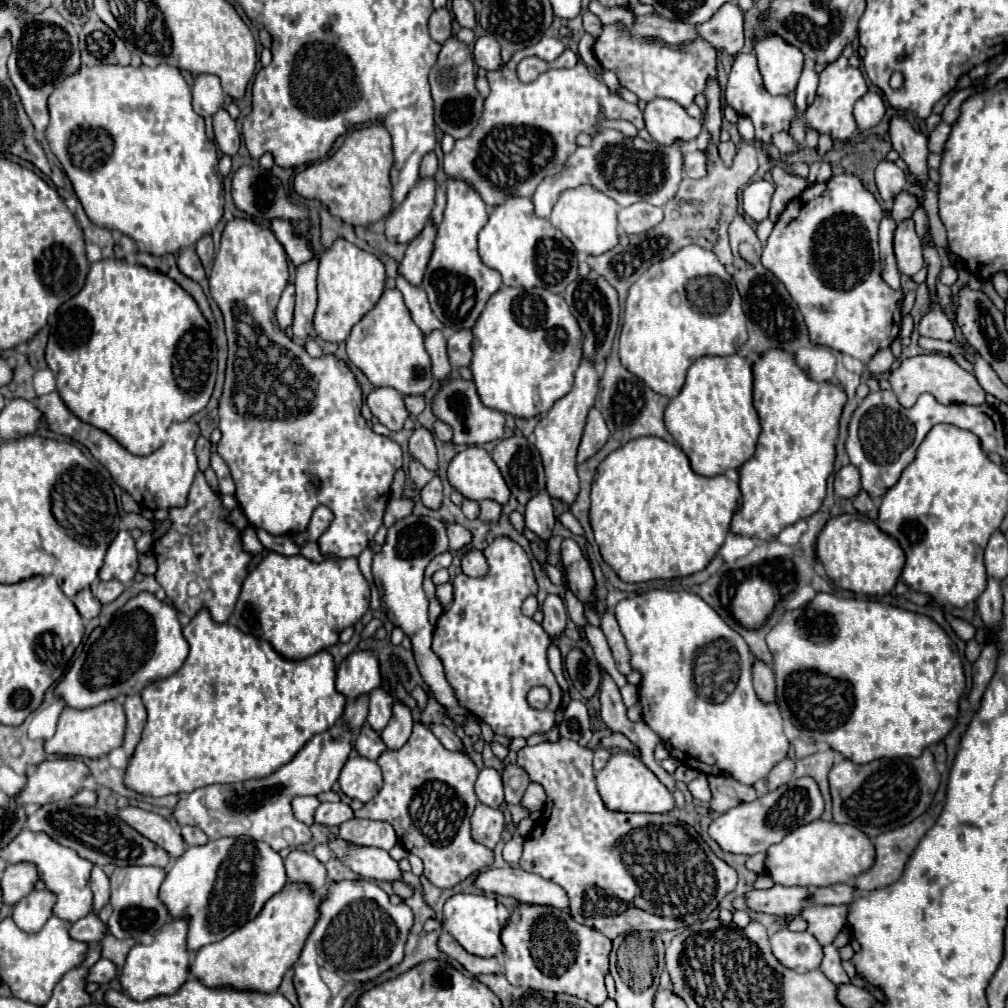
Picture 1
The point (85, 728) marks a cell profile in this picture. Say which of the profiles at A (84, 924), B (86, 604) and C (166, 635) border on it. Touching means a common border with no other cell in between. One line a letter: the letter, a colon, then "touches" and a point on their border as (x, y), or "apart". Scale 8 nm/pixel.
A: apart
B: apart
C: touches (92, 706)

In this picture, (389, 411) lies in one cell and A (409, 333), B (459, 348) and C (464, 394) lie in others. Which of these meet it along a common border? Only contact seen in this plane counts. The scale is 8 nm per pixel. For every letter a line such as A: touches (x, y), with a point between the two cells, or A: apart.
A: touches (391, 388)
B: apart
C: apart

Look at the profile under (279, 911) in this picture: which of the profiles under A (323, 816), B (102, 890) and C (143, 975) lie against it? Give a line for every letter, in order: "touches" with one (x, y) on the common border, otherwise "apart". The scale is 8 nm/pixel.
A: apart
B: apart
C: touches (190, 965)

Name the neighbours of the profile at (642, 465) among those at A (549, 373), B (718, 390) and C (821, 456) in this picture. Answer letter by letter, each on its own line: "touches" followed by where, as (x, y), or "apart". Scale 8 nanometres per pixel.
A: apart
B: touches (697, 472)
C: touches (738, 504)

